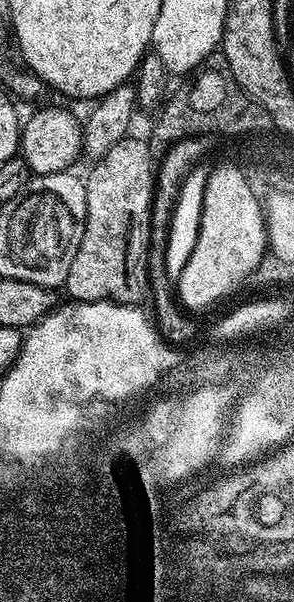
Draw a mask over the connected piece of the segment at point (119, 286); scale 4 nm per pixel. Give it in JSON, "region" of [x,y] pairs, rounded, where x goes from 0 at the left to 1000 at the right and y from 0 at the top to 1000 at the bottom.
{"region":[[[435,228],[398,234],[398,241],[384,241],[384,248],[371,248],[371,254],[357,254],[313,277],[323,279],[310,292],[289,297],[296,372],[276,394],[276,414],[262,414],[262,427],[248,427],[248,440],[235,447],[221,483],[241,488],[231,492],[245,498],[276,503],[469,497],[486,485],[486,472],[507,467],[503,405],[514,400],[514,337],[531,302],[531,279],[500,246],[500,231]]]}

